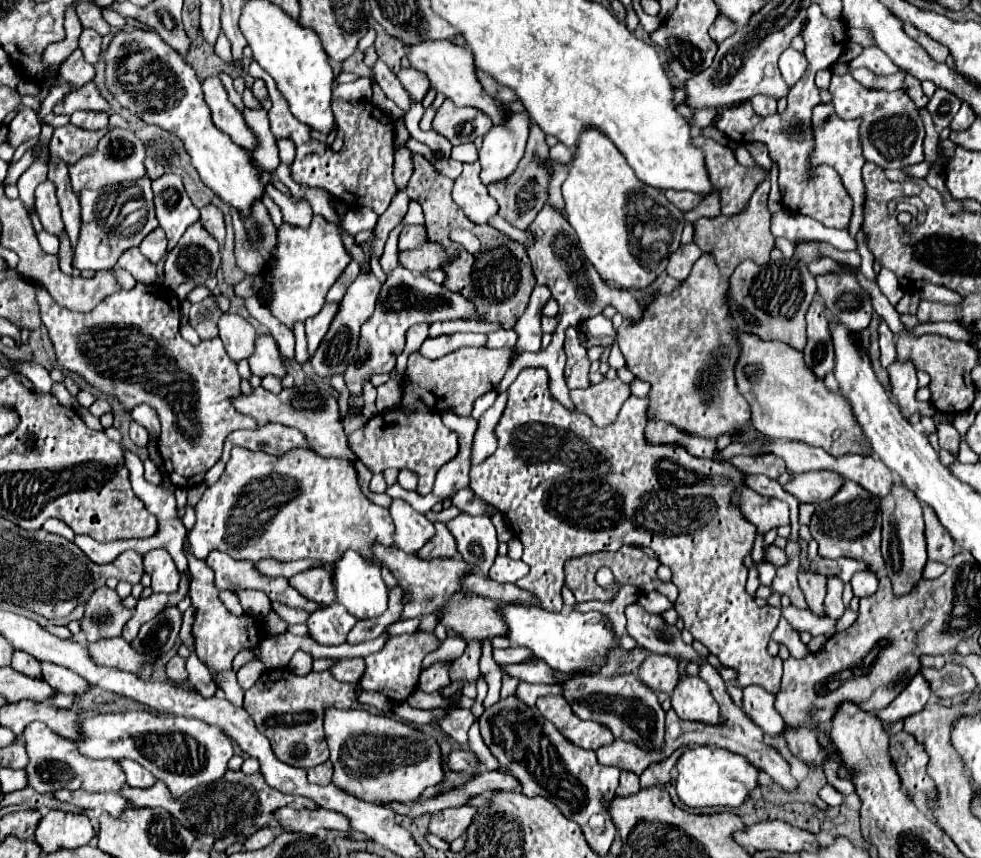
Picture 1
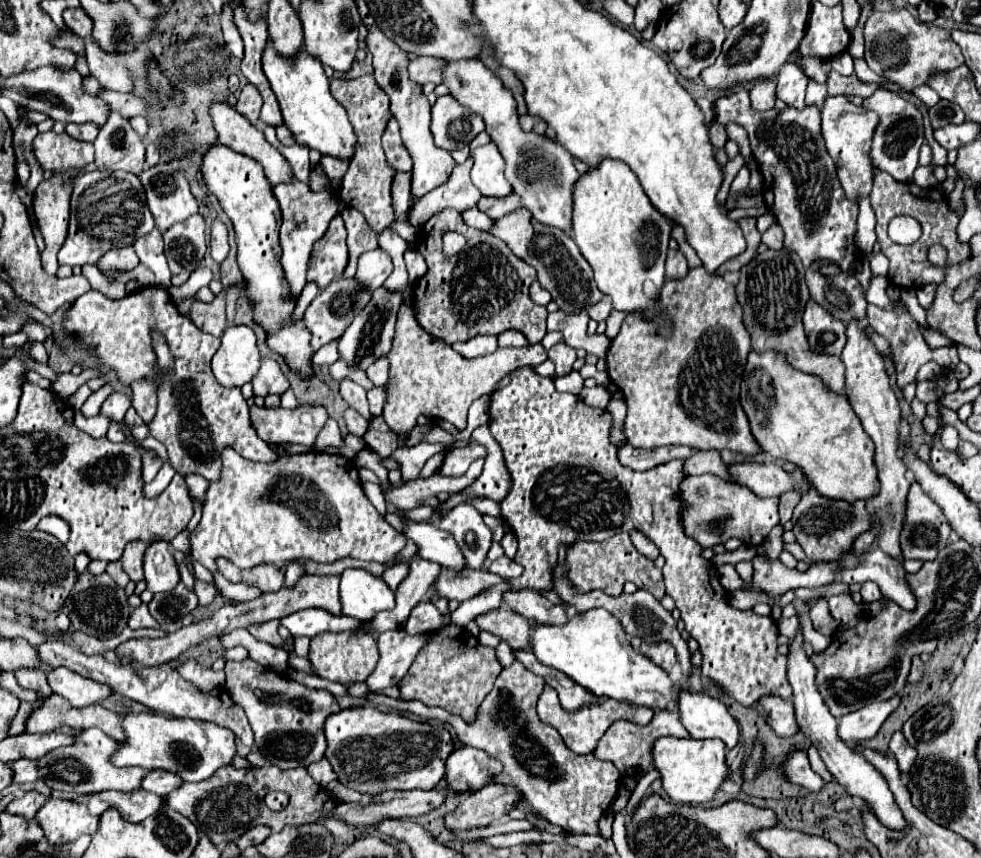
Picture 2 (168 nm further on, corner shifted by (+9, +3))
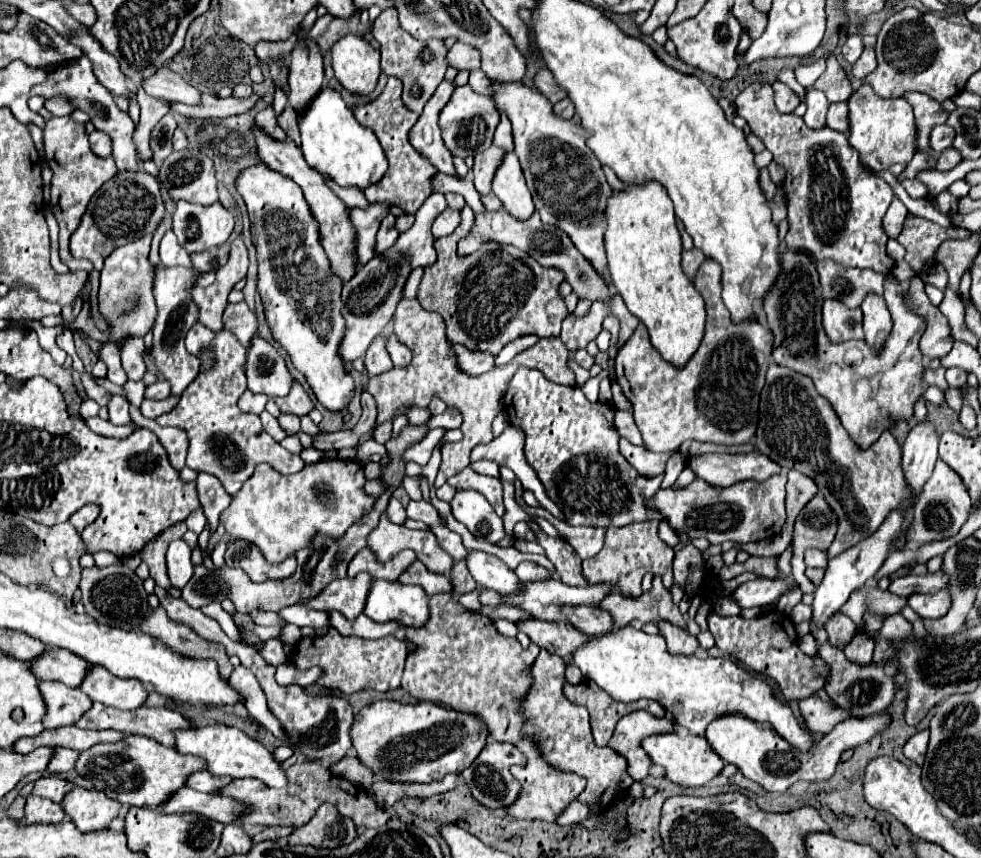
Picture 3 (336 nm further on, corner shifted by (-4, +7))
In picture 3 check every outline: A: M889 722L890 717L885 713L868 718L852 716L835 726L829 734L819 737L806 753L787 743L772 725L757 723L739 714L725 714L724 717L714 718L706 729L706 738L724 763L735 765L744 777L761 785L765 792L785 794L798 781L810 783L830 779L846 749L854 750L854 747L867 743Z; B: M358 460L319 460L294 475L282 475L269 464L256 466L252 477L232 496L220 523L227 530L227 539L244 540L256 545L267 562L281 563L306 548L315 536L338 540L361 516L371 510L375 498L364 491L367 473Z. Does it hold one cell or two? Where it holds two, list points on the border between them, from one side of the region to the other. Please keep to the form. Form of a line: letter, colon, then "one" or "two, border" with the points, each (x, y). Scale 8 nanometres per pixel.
A: one
B: one

